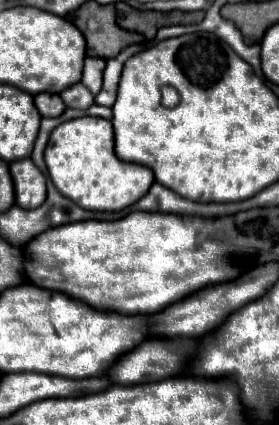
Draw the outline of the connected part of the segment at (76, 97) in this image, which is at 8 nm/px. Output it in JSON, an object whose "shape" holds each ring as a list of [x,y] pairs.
{"shape":[[[76,84],[74,88],[66,88],[60,98],[64,100],[66,108],[78,108],[78,110],[88,110],[94,104],[94,96],[84,88],[84,84]]]}

